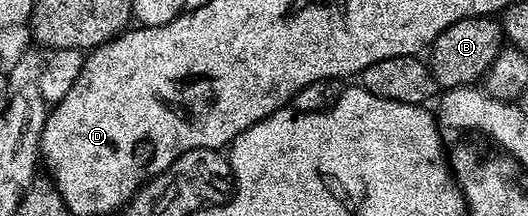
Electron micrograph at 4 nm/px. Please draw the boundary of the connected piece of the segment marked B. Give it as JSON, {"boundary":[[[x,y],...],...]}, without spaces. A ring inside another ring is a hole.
{"boundary":[[[473,16],[453,23],[430,46],[428,63],[439,87],[447,90],[477,83],[504,47],[505,32],[495,17]]]}

